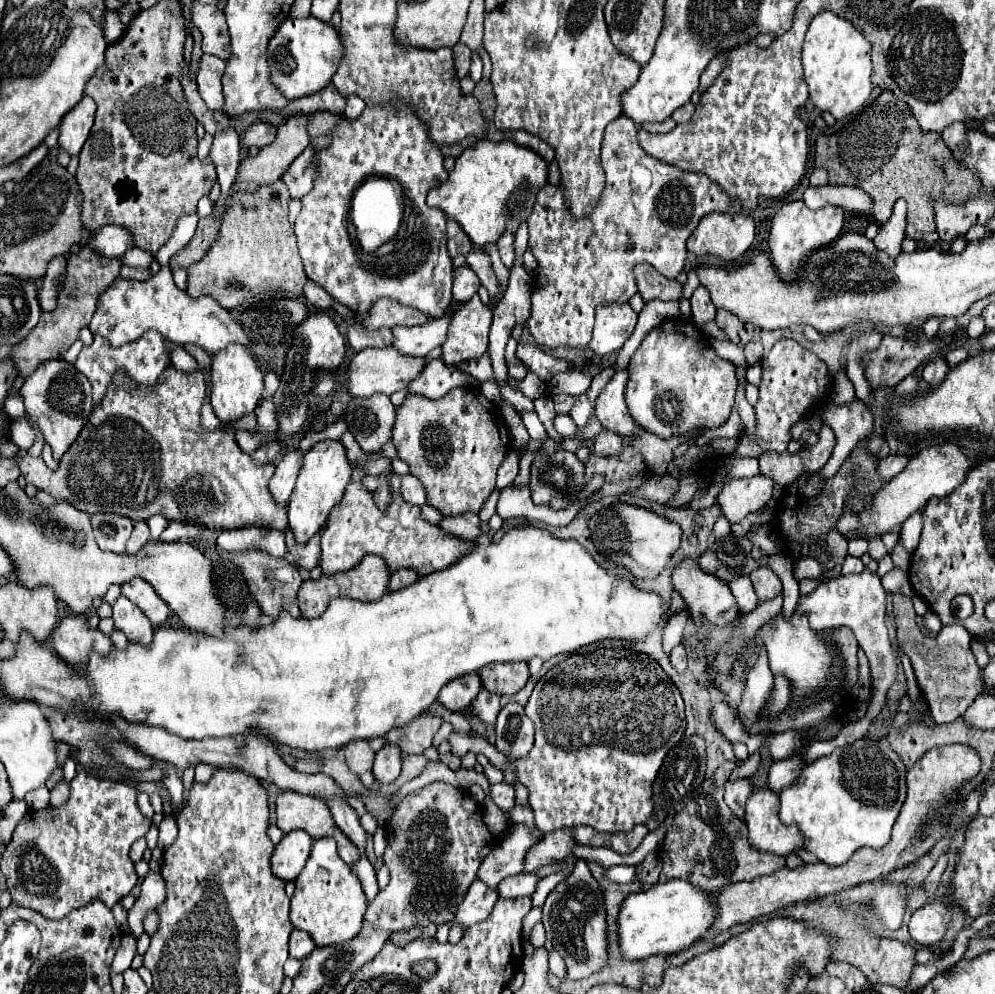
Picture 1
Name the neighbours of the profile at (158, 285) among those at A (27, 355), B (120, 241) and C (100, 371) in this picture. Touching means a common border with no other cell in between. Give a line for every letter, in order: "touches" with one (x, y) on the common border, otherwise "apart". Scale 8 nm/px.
A: touches (99, 298)
B: apart
C: touches (130, 341)

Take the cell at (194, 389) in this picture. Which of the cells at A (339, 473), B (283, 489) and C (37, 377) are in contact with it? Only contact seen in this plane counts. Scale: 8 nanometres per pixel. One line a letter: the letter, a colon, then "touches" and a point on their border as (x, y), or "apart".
A: touches (286, 516)
B: touches (269, 488)
C: touches (78, 433)

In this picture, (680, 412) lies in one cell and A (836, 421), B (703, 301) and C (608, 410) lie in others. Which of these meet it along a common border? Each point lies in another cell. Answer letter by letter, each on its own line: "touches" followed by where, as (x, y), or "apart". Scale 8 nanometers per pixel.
A: apart
B: touches (694, 324)
C: touches (625, 400)

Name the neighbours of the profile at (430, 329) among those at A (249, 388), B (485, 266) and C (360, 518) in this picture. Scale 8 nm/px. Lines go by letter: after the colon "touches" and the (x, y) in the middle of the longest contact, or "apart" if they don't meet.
A: apart
B: apart
C: apart

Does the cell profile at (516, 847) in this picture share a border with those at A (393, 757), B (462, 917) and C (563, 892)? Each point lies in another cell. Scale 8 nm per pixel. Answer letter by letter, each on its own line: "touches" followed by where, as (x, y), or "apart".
A: apart
B: touches (486, 883)
C: apart

